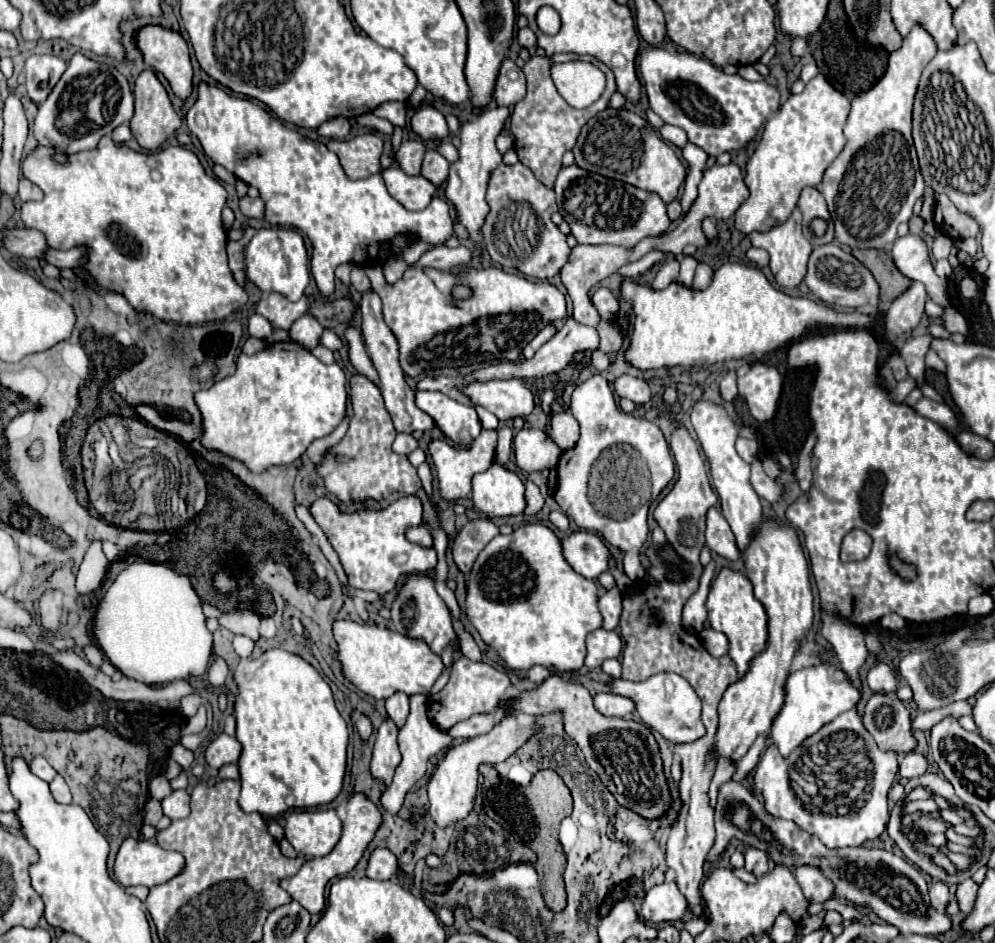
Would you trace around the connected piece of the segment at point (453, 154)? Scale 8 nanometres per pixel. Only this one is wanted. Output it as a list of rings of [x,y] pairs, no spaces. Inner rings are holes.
[[[448,140],[440,142],[438,152],[440,152],[448,162],[456,162],[456,160],[458,160],[458,148],[456,148],[452,142],[448,142]]]

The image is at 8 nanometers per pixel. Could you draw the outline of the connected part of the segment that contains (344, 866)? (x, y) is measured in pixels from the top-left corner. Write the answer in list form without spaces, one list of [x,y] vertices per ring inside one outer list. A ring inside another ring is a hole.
[[[354,794],[348,798],[348,816],[346,822],[342,824],[342,838],[338,840],[338,844],[334,846],[334,850],[328,856],[322,858],[314,858],[314,860],[306,860],[302,864],[302,868],[294,874],[288,876],[284,880],[280,880],[280,886],[296,900],[300,902],[310,914],[320,914],[324,910],[324,888],[326,884],[336,878],[336,876],[344,876],[354,870],[354,866],[358,864],[358,860],[362,858],[366,846],[370,844],[376,828],[380,826],[380,808],[376,804],[372,804],[364,794]]]

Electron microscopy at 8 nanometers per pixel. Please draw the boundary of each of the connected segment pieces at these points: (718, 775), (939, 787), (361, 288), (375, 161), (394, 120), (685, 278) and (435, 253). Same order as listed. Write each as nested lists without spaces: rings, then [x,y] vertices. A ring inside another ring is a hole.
[[[720,760],[718,766],[716,766],[716,772],[714,772],[714,778],[710,782],[710,790],[708,790],[708,796],[710,796],[710,806],[716,808],[716,798],[718,798],[718,792],[720,792],[720,786],[726,784],[732,774],[734,774],[736,766],[730,764],[730,760]]]
[[[926,772],[926,774],[918,776],[918,778],[906,780],[906,784],[904,784],[906,794],[908,794],[912,788],[916,788],[916,786],[924,786],[924,788],[932,790],[934,794],[940,794],[940,796],[944,796],[946,800],[956,802],[956,794],[954,794],[952,784],[950,784],[944,776],[940,776],[940,774],[936,774],[936,772]]]
[[[354,266],[350,278],[352,278],[352,286],[354,286],[358,292],[366,292],[366,290],[370,290],[370,280],[368,280],[366,274],[362,272],[362,268]]]
[[[374,132],[354,136],[350,140],[328,140],[326,146],[340,158],[340,164],[350,180],[360,180],[370,174],[382,172],[382,140]]]
[[[384,102],[374,110],[376,116],[386,118],[394,128],[404,128],[404,118],[406,118],[406,104],[404,102]]]
[[[684,256],[680,260],[680,276],[678,276],[678,282],[684,284],[684,286],[690,286],[692,284],[692,276],[694,276],[694,268],[696,268],[696,258],[692,256]]]
[[[436,246],[436,248],[428,250],[428,252],[424,252],[420,256],[420,260],[416,262],[416,266],[436,268],[436,270],[450,270],[452,266],[470,262],[470,256],[472,256],[472,252],[466,246],[458,246],[458,248]]]

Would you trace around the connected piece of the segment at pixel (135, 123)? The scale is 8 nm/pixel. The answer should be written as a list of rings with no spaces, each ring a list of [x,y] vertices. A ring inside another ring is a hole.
[[[142,70],[140,76],[136,78],[136,86],[134,86],[134,116],[130,120],[130,128],[132,128],[132,134],[138,140],[138,144],[146,150],[158,150],[160,144],[180,128],[180,124],[182,124],[182,120],[174,112],[170,98],[166,94],[166,88],[160,84],[160,80],[156,78],[156,74],[152,70]]]

